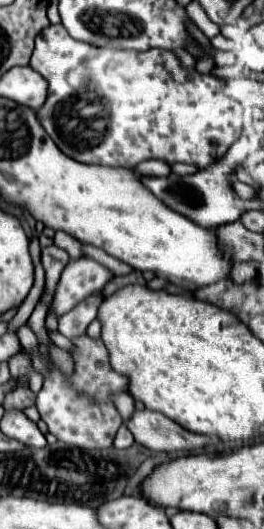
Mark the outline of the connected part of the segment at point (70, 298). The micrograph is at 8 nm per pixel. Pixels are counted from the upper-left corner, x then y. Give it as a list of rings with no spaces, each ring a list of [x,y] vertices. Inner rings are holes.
[[[85,256],[85,258],[71,260],[57,284],[51,310],[57,312],[57,316],[61,316],[63,312],[69,312],[83,296],[89,296],[91,292],[101,292],[103,286],[113,276],[115,274],[109,268],[105,268],[93,258]]]

